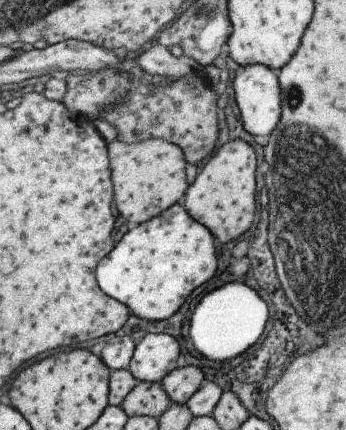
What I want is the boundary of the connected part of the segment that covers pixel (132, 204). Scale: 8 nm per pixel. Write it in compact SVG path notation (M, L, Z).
M148 139L126 144L114 141L107 144L113 200L126 221L140 224L159 215L174 203L180 203L188 184L184 173L183 152L162 139Z

